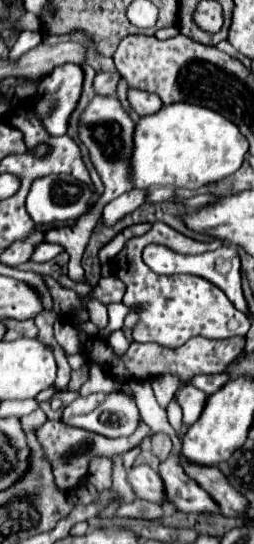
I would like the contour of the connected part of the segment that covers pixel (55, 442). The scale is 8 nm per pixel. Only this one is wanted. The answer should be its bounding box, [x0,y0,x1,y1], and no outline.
[35,421,153,493]

